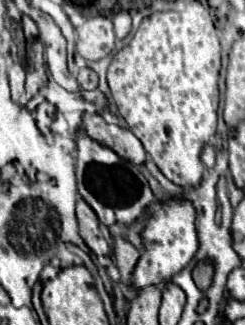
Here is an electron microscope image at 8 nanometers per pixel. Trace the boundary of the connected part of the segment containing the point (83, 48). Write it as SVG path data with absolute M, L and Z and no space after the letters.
M91 17L77 27L77 53L87 61L99 61L115 47L113 23L107 17Z

